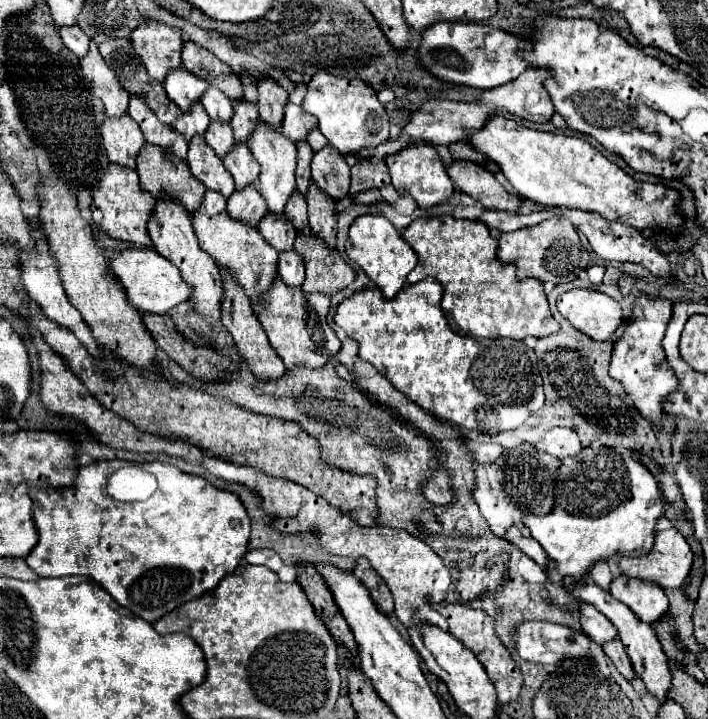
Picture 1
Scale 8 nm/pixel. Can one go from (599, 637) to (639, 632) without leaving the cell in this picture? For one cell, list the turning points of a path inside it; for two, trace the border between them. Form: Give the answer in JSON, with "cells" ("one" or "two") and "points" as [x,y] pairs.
{"cells":"two","points":[[581,603],[593,605],[600,613],[603,613],[612,622],[612,625],[618,629],[619,638]]}

